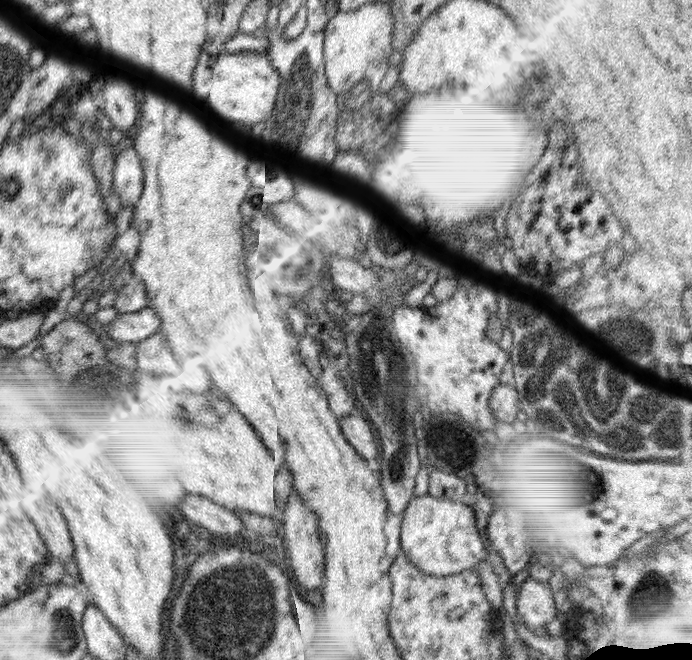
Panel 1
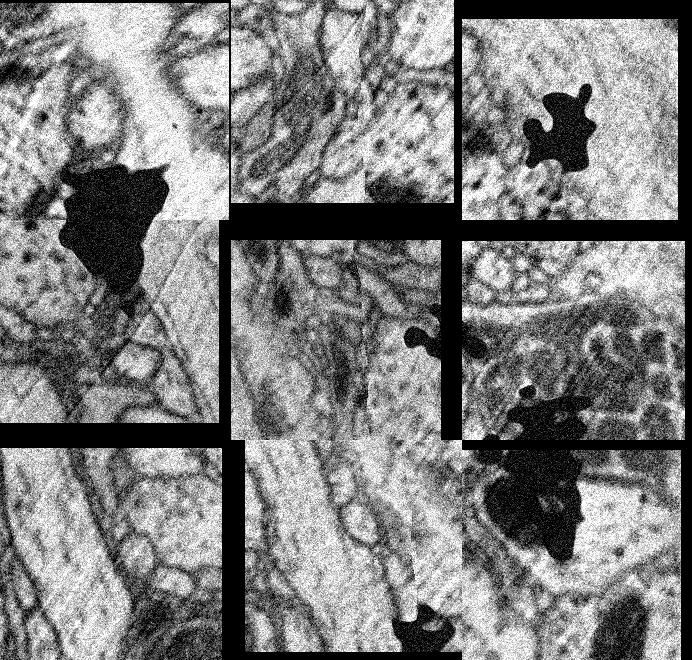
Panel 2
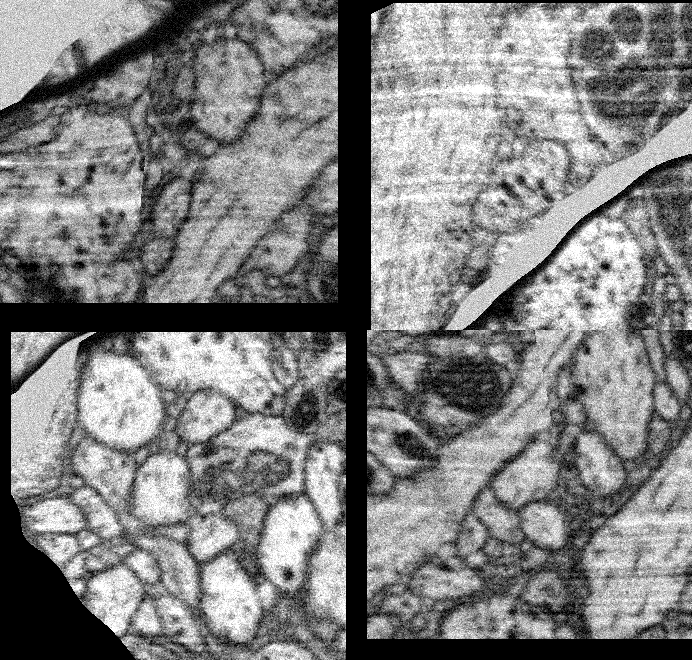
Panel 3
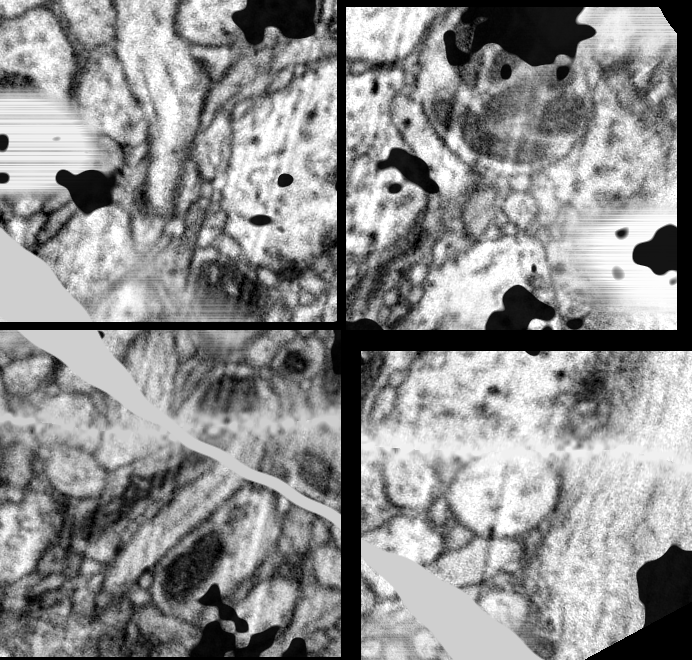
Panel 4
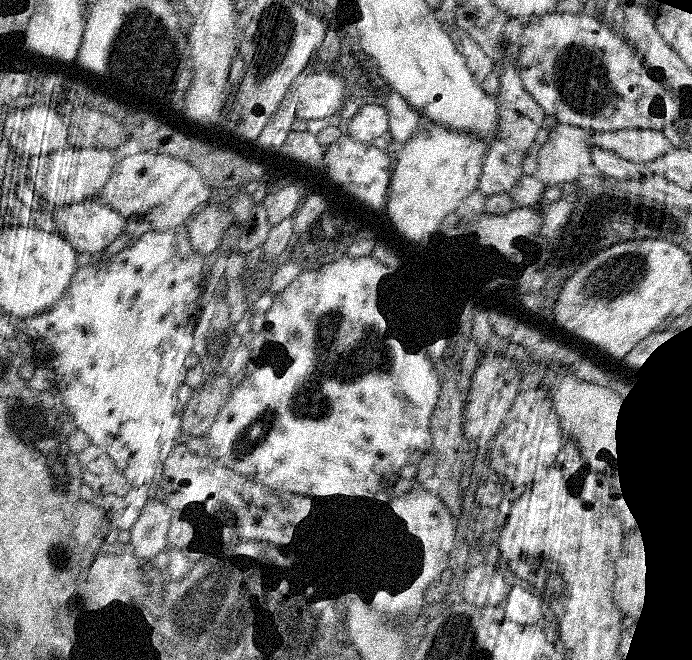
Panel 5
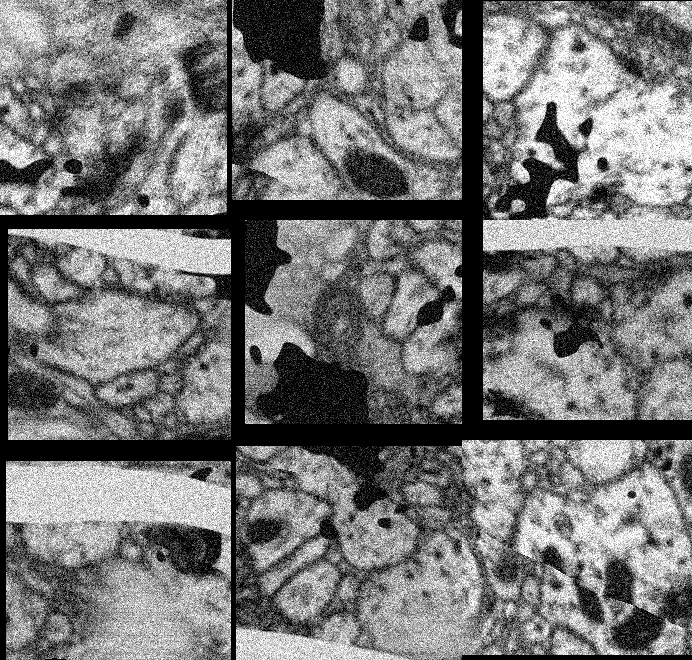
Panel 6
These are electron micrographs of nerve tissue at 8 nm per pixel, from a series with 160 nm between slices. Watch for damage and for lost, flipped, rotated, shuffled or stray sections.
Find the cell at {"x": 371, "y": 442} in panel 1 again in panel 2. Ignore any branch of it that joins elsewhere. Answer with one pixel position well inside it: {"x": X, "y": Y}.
{"x": 358, "y": 521}

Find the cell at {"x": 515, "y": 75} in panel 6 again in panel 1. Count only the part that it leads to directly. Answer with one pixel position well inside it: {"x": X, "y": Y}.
{"x": 460, "y": 38}

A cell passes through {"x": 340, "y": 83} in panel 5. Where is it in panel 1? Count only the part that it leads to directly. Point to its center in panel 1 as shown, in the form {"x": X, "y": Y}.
{"x": 127, "y": 176}

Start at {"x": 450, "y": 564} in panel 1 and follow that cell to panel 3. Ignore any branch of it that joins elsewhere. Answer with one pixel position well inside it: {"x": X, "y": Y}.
{"x": 230, "y": 79}

